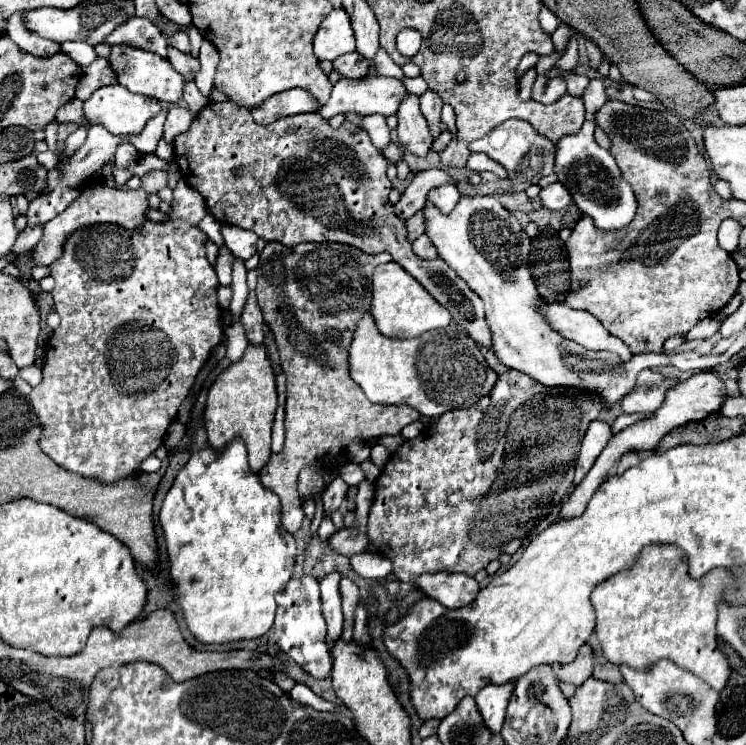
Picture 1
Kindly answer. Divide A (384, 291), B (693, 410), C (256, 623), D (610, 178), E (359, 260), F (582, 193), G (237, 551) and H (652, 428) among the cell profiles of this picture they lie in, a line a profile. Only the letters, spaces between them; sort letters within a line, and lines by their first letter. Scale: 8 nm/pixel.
A
B H
C G
D F
E

